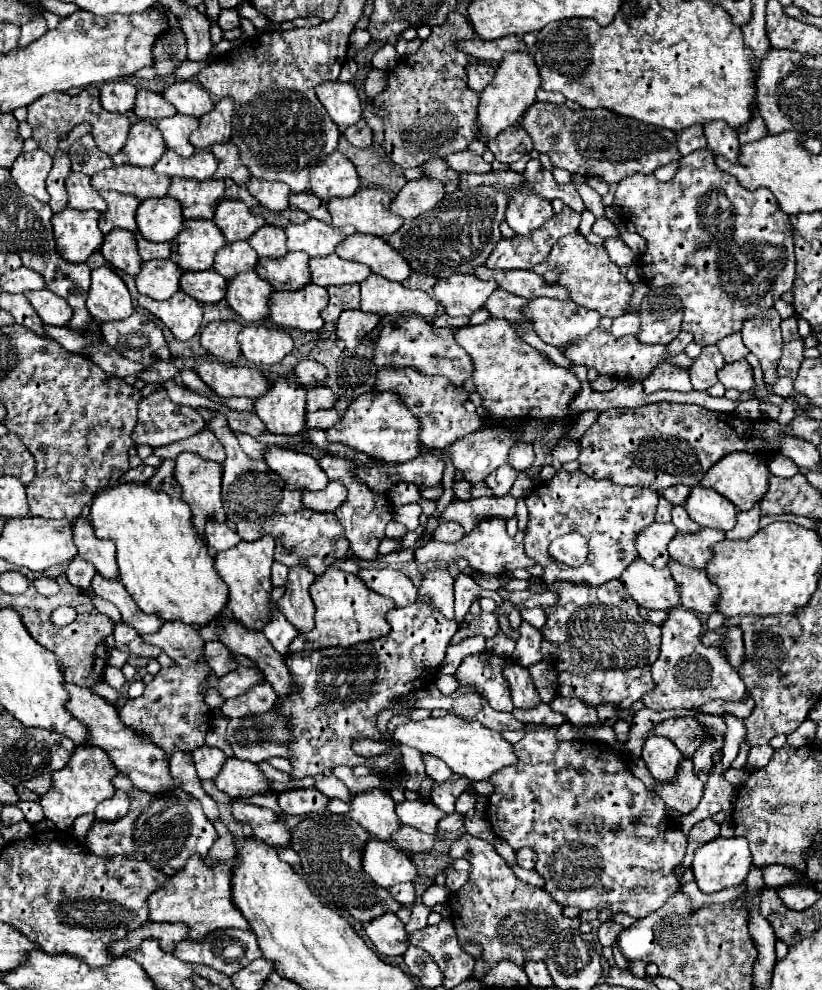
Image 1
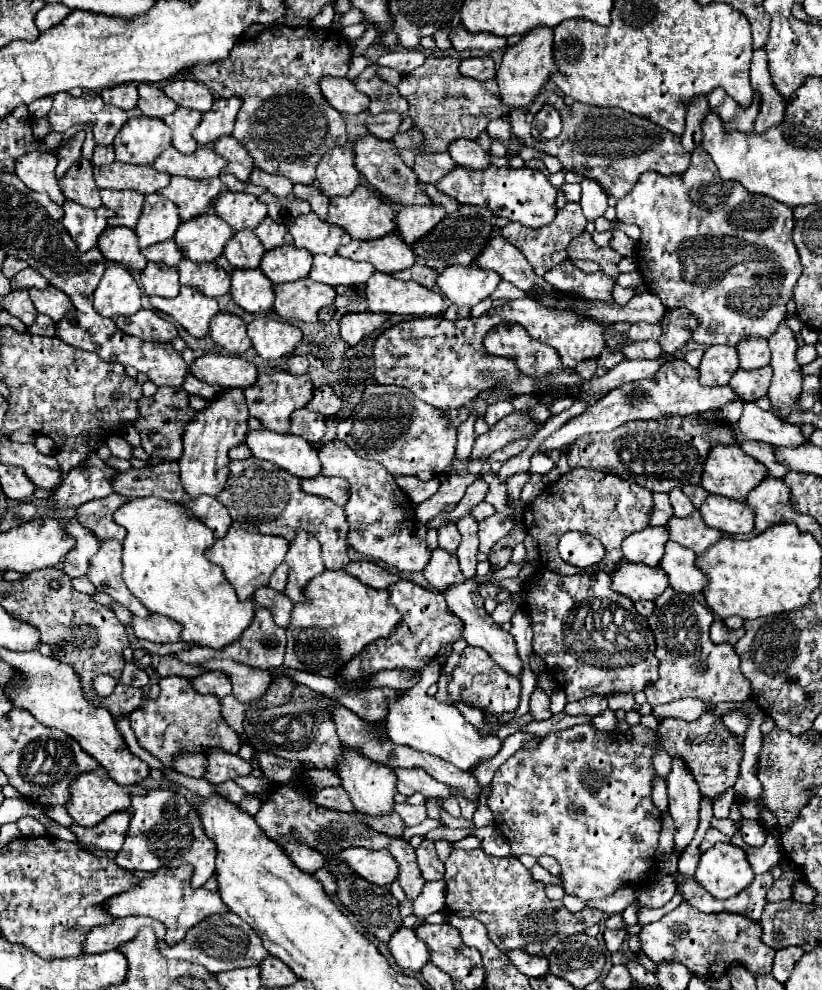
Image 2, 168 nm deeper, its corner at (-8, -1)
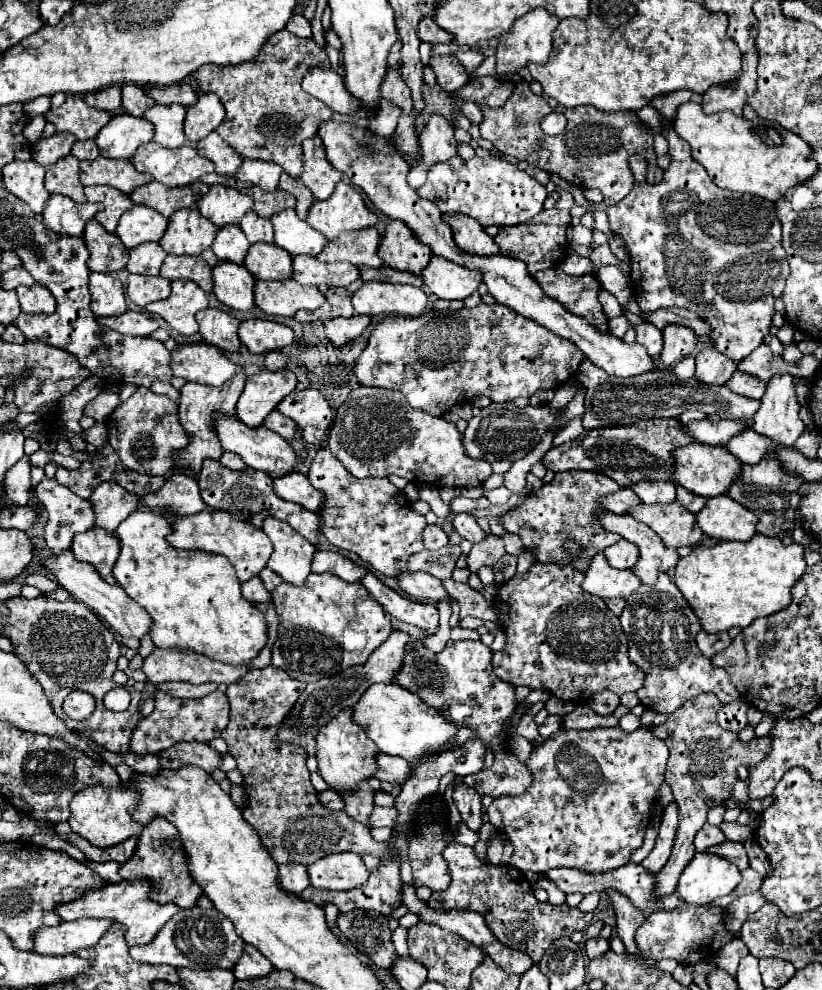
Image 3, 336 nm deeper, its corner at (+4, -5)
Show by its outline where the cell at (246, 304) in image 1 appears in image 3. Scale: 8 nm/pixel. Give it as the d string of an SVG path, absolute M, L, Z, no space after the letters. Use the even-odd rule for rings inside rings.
M218 262L212 268L214 294L216 298L230 306L232 310L254 308L254 276L242 264Z

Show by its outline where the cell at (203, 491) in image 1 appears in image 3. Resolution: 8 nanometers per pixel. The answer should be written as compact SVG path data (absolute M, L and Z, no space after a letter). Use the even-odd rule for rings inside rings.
M238 368L236 376L232 380L228 380L228 384L224 384L224 388L208 388L204 384L196 384L196 382L188 382L180 388L180 398L178 398L178 416L180 416L180 424L184 426L184 430L190 434L190 442L184 450L180 450L176 454L176 468L174 472L182 472L184 468L192 468L196 472L200 472L202 468L202 460L204 458L212 458L218 460L222 456L222 448L220 442L216 438L216 434L212 432L212 420L210 414L214 412L222 412L228 416L236 414L236 402L240 398L240 392L244 388L246 382L246 370Z

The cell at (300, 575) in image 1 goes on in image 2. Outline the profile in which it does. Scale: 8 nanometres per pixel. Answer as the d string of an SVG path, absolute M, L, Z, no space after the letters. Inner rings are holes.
M298 532L296 540L290 542L284 562L288 564L288 584L284 594L294 604L308 600L304 596L304 586L326 570L320 558L320 542L308 532Z

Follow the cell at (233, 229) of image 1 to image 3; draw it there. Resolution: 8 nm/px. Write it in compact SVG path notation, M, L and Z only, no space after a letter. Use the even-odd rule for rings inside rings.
M214 184L198 200L198 210L216 226L240 224L240 218L252 208L252 196L242 190Z

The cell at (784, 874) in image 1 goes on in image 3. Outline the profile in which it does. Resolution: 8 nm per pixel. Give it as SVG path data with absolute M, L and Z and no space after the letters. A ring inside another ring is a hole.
M722 842L720 846L716 846L716 848L708 848L706 852L726 858L728 862L736 864L740 870L748 868L748 856L746 856L746 850L744 850L742 844L736 844L736 842Z

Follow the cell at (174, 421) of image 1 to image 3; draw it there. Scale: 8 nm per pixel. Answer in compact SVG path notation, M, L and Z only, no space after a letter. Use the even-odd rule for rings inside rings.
M136 388L136 392L116 412L106 418L108 444L118 452L122 464L140 474L168 476L176 466L174 454L188 446L188 436L178 420L178 404L166 396L154 394L150 388Z

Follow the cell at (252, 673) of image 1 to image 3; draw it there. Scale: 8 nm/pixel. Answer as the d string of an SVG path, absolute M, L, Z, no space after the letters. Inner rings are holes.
M162 682L156 684L156 690L162 690L170 696L178 696L178 698L202 698L210 692L214 692L218 686L208 682L208 684L188 684L188 682Z

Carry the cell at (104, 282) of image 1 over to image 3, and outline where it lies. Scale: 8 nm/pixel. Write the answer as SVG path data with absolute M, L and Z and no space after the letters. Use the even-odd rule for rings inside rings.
M90 274L90 296L96 316L118 316L128 310L122 282L110 274Z

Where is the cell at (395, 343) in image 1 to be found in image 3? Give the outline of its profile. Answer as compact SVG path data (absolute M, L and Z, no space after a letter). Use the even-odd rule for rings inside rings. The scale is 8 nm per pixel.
M480 302L476 308L428 310L416 318L384 318L358 356L354 374L362 386L398 390L412 408L442 416L452 406L482 394L492 402L510 402L538 390L554 390L576 376L582 360L584 354L570 340L540 328L534 320L502 304Z

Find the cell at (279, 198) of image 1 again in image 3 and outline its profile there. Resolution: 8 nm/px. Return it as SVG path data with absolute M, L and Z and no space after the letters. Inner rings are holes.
M244 160L236 172L236 178L256 184L264 190L276 190L280 172L282 172L282 168L278 164L260 162L260 160Z

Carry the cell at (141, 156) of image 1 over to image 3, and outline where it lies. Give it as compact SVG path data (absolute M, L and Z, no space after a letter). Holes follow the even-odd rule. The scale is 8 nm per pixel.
M116 114L98 132L96 144L106 158L132 158L136 148L154 138L154 128L146 118Z

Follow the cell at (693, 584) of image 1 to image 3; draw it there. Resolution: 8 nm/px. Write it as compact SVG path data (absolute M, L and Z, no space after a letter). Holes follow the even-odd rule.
M600 512L598 516L602 528L606 532L616 532L624 540L638 546L638 562L632 568L642 584L656 584L656 578L660 572L668 572L668 568L674 568L678 562L678 554L672 548L666 548L646 524L640 524L632 516L614 514L614 512Z

